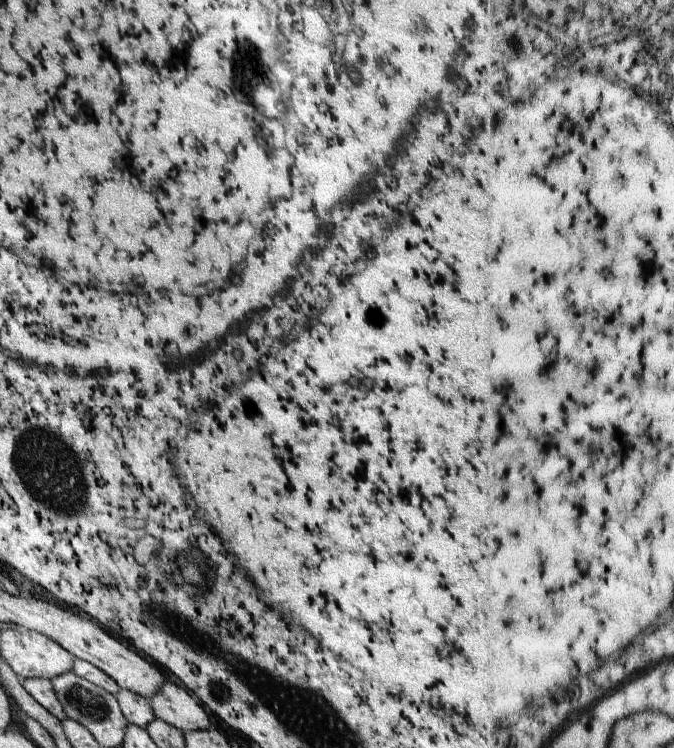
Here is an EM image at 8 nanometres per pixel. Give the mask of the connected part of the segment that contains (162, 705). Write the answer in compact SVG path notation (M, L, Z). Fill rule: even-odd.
M168 678L161 685L160 691L156 695L148 698L148 700L155 719L161 719L163 722L170 724L182 732L210 729L215 724L212 716L198 700L173 679Z

